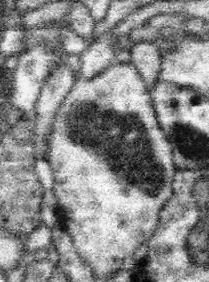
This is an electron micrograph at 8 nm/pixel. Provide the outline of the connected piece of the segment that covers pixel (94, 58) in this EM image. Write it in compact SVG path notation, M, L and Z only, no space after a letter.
M102 33L80 55L80 70L82 78L91 78L101 68L112 65L116 61L116 51L112 47L112 38L109 33Z

